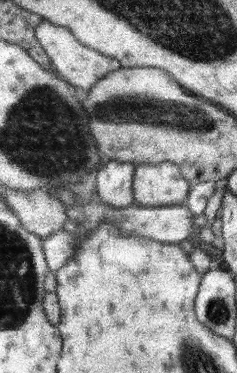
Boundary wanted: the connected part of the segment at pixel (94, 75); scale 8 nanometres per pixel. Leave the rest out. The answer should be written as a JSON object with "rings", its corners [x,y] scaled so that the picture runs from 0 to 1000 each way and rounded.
{"rings":[[[190,54],[156,72],[156,102],[219,161],[236,196],[262,212],[291,214],[342,249],[380,247],[447,201],[515,182],[515,172],[498,158],[481,158],[456,147],[439,147],[430,139],[405,137],[397,129],[371,126],[287,75],[228,67],[203,54]]]}

